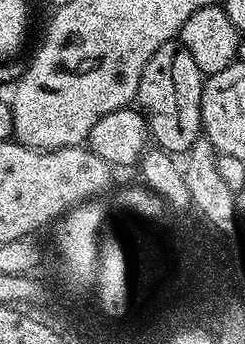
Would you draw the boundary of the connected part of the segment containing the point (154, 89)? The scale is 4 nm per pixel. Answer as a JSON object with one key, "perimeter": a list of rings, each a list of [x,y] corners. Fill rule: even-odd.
{"perimeter":[[[175,38],[164,42],[140,78],[136,104],[146,117],[146,126],[153,143],[171,154],[186,154],[202,132],[202,85],[204,73],[192,54],[182,45],[181,39]]]}

